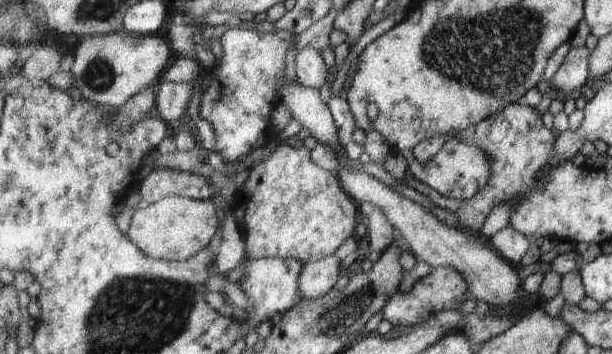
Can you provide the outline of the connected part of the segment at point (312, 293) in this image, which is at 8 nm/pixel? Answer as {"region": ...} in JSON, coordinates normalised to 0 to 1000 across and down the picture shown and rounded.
{"region":[[[536,723],[520,740],[497,749],[490,774],[490,831],[493,847],[516,847],[536,831],[552,802],[559,768],[559,734],[552,723]]]}

